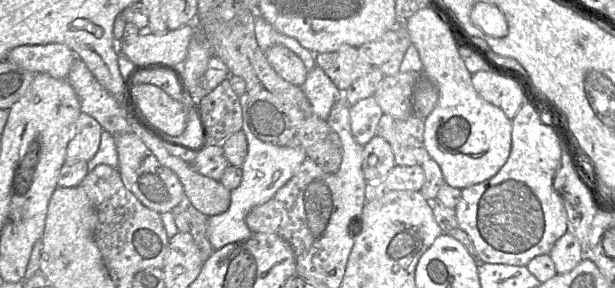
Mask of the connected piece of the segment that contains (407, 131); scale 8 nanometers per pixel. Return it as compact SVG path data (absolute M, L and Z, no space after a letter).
M383 114L376 127L376 135L390 144L396 165L417 165L423 169L425 181L420 193L427 200L436 200L444 179L438 163L425 148L424 119L411 115L403 120Z

